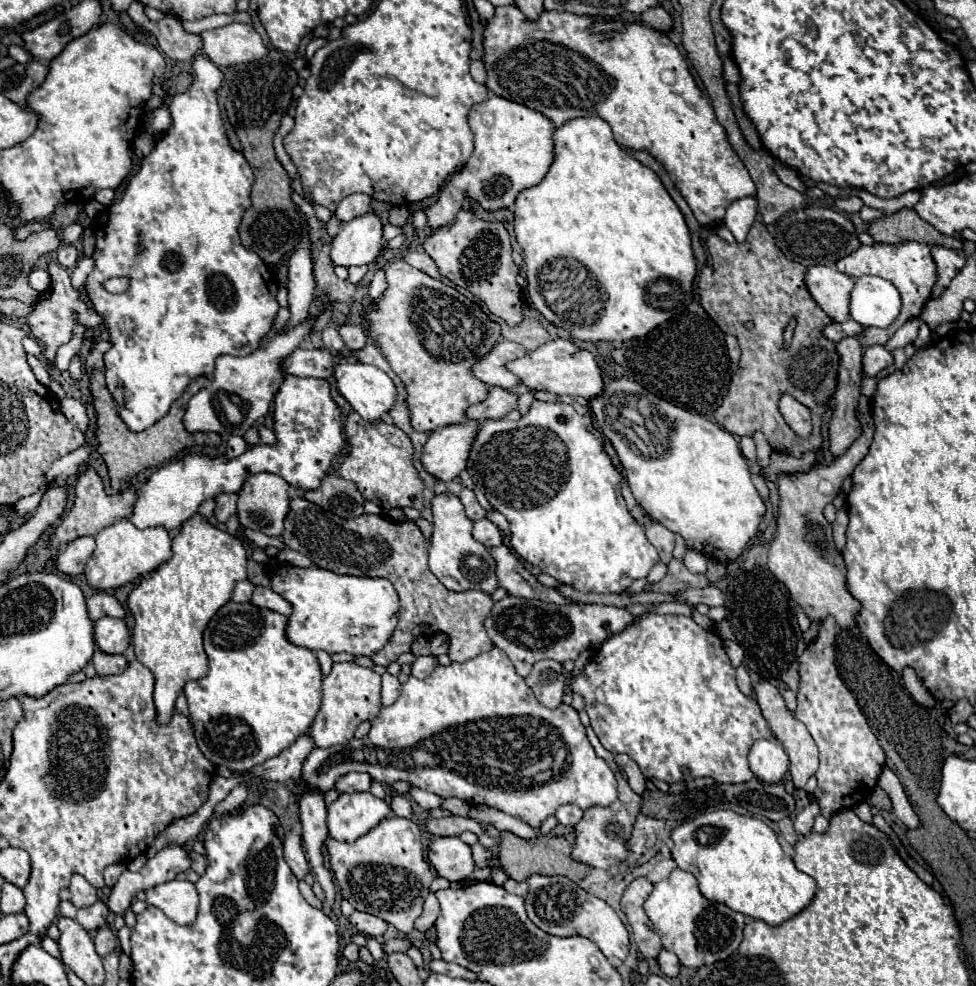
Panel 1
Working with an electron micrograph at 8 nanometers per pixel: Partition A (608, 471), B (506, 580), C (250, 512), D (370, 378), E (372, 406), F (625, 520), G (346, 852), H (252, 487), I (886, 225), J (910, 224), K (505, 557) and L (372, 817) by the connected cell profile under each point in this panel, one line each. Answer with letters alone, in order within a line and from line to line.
A F
B K
C H
D E
G
I J
L

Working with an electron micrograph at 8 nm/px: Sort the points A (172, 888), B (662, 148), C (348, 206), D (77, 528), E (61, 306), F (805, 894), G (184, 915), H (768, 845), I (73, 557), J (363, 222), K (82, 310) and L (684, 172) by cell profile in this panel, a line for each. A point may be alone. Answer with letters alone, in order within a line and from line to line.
A G
B L
C
D
E K
F H
I
J

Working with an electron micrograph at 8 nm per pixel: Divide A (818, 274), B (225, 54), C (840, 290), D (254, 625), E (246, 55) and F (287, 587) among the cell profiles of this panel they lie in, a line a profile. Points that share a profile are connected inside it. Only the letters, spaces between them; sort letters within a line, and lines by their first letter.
A C
B E
D
F

